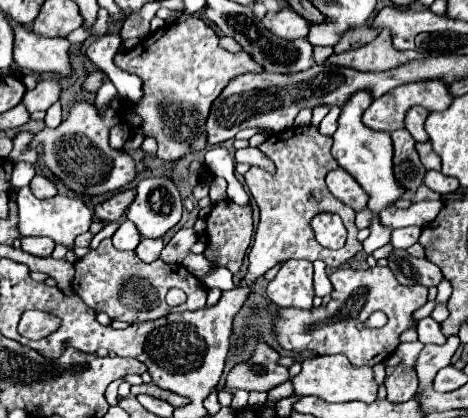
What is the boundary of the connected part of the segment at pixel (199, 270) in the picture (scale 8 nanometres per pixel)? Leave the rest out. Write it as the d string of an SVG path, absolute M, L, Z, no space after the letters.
M189 252L189 254L183 258L183 266L185 266L193 276L201 278L203 274L209 272L209 266L211 266L211 264L209 264L201 254L193 254L193 252Z

